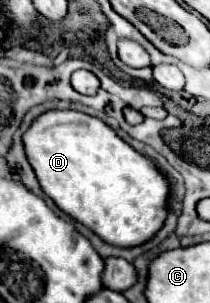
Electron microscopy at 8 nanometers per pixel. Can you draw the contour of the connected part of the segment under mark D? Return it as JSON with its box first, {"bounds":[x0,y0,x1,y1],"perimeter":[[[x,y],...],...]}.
{"bounds":[23,111,167,249],"perimeter":[[[47,111],[33,121],[23,143],[45,195],[105,243],[123,249],[139,247],[165,225],[167,179],[149,157],[137,153],[101,119],[79,111]]]}

